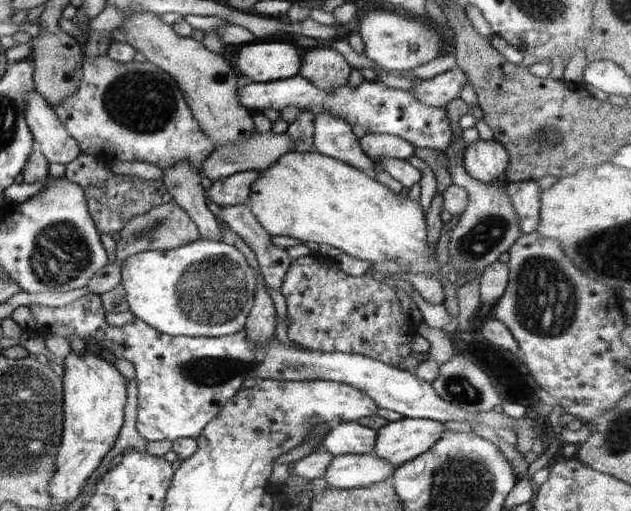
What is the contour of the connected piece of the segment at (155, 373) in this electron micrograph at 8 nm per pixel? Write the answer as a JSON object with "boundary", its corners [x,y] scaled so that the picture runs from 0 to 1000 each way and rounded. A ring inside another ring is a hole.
{"boundary":[[[141,573],[125,581],[113,595],[101,601],[68,599],[63,595],[46,595],[44,601],[54,614],[57,634],[49,650],[41,652],[49,658],[98,658],[108,665],[108,654],[122,654],[135,671],[138,665],[151,665],[163,685],[174,685],[184,701],[200,701],[214,714],[214,744],[219,748],[219,800],[216,840],[220,849],[235,863],[271,863],[282,857],[311,859],[325,834],[334,826],[350,806],[360,785],[366,785],[384,761],[382,750],[388,740],[403,740],[415,744],[431,740],[444,746],[488,746],[518,742],[528,748],[548,748],[564,761],[575,763],[582,775],[597,791],[599,798],[624,802],[645,818],[672,818],[691,822],[693,826],[708,826],[708,822],[724,822],[724,826],[742,826],[746,830],[772,830],[784,840],[786,845],[796,836],[816,843],[819,820],[803,814],[800,806],[743,806],[734,802],[724,791],[705,787],[681,748],[666,742],[661,734],[635,718],[616,716],[613,710],[594,705],[591,701],[572,697],[571,693],[547,693],[544,689],[509,689],[506,685],[471,683],[450,675],[439,663],[437,656],[415,673],[404,677],[390,663],[387,646],[372,654],[361,654],[349,659],[285,659],[258,654],[246,640],[236,638],[220,622],[212,622],[211,630],[195,638],[176,638],[170,634],[168,611],[162,597],[157,575]]]}

